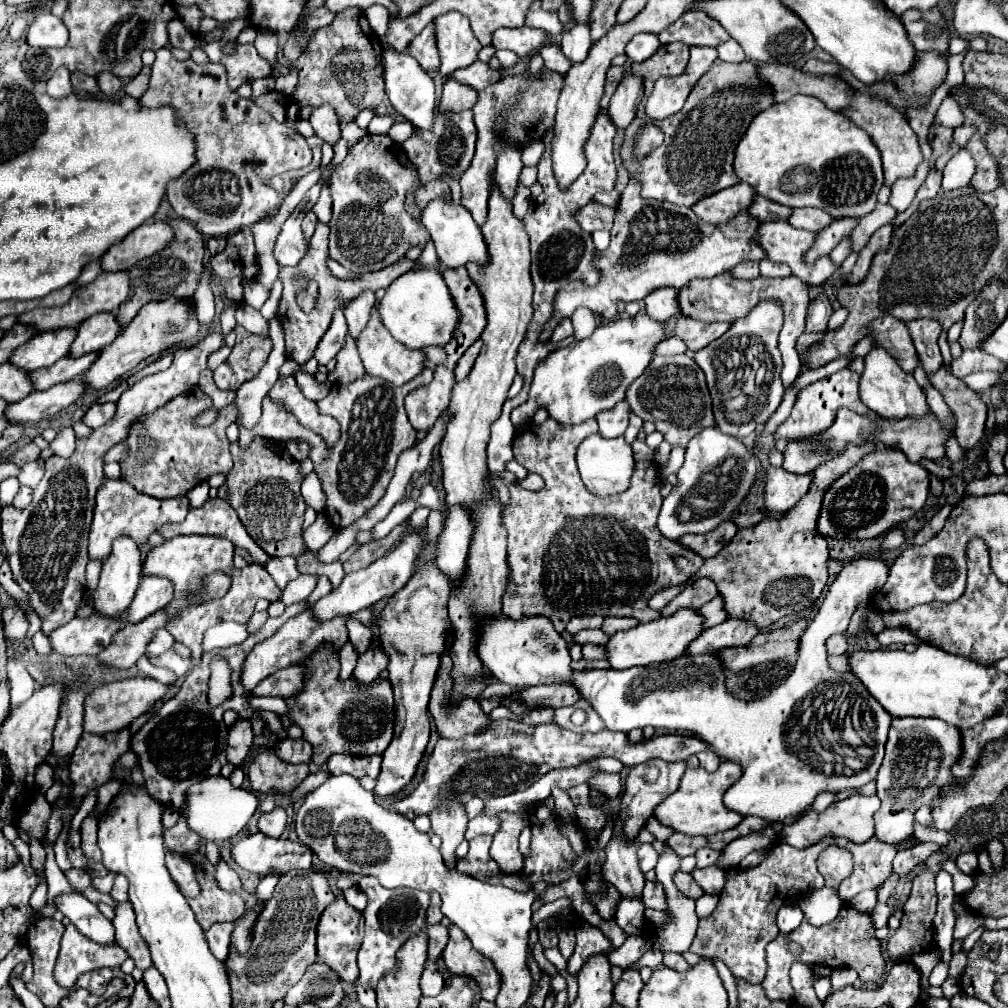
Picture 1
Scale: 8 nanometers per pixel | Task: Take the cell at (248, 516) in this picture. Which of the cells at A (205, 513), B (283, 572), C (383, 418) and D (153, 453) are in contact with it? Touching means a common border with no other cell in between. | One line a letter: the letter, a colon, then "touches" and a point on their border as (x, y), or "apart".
A: touches (243, 525)
B: touches (283, 556)
C: touches (259, 437)
D: touches (231, 459)

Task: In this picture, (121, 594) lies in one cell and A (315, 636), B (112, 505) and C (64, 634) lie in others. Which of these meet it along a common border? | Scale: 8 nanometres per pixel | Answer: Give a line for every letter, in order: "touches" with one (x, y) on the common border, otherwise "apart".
A: apart
B: touches (117, 538)
C: touches (107, 617)

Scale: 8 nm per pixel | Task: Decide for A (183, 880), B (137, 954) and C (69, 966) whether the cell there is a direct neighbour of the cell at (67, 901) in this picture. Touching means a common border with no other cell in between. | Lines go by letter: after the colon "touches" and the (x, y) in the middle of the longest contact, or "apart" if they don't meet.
A: apart
B: touches (114, 930)
C: touches (88, 937)

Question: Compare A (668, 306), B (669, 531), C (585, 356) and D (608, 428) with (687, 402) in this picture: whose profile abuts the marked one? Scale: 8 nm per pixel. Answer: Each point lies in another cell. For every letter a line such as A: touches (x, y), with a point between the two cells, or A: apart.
A: apart
B: touches (698, 433)
C: touches (638, 377)
D: touches (628, 404)

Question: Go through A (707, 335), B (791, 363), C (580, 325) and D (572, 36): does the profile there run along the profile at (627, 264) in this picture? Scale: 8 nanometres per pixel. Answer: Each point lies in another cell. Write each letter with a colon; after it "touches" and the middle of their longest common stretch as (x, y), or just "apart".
A: apart
B: touches (703, 277)
C: touches (589, 309)
D: apart

